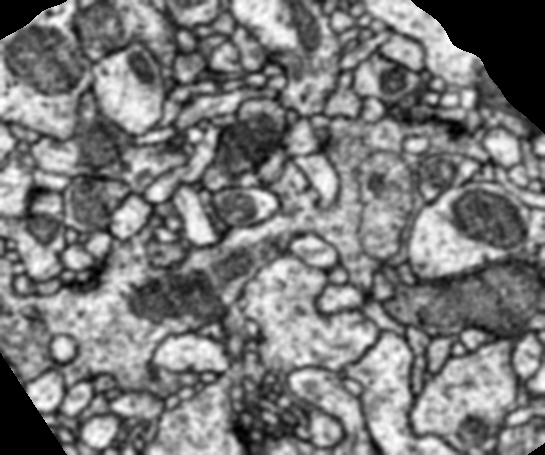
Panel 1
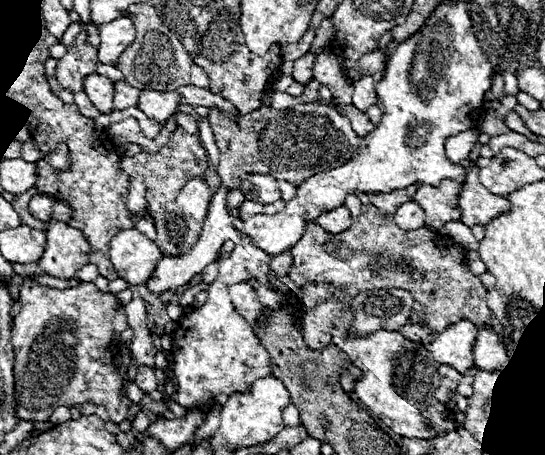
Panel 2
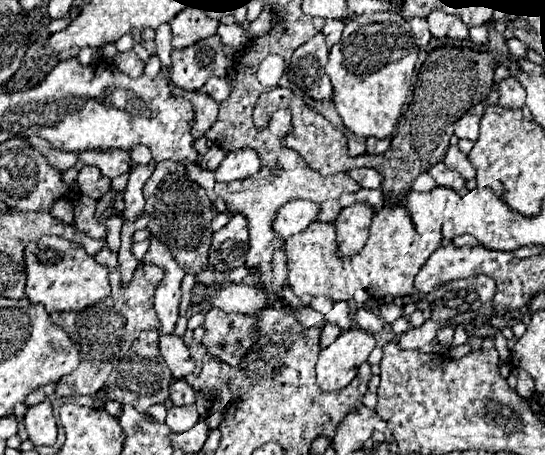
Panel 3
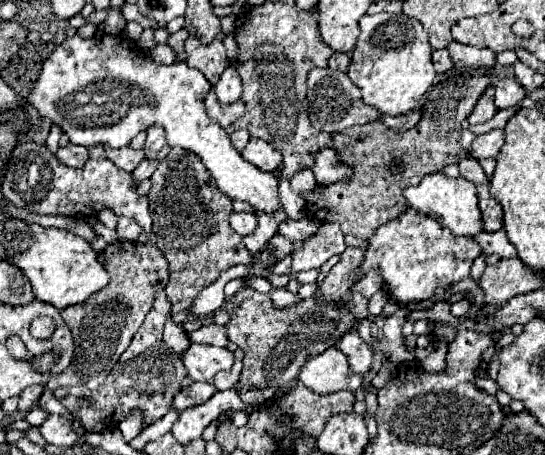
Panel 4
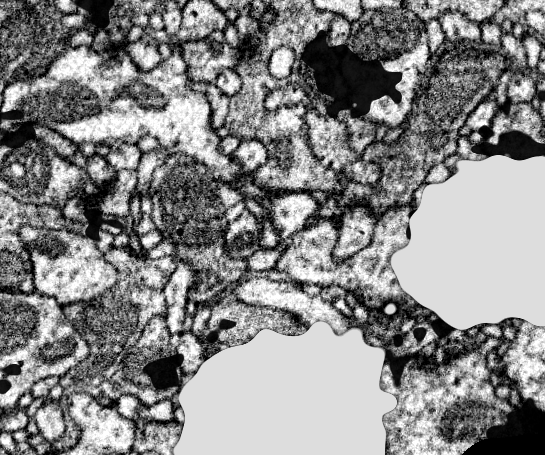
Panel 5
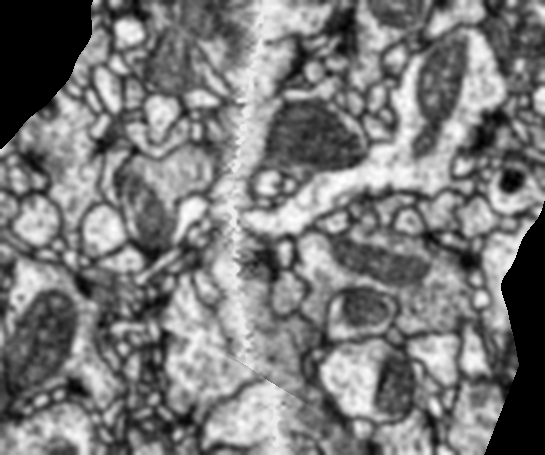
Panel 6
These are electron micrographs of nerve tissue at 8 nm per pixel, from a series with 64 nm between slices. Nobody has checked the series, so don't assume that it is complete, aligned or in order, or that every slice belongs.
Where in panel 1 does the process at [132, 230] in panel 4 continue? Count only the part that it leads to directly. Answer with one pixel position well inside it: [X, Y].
[186, 67]

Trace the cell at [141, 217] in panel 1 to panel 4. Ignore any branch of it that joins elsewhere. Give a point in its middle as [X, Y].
[201, 363]

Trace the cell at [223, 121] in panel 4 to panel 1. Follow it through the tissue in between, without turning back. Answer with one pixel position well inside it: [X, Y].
[343, 101]

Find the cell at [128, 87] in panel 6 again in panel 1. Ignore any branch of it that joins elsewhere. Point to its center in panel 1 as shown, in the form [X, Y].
[99, 243]

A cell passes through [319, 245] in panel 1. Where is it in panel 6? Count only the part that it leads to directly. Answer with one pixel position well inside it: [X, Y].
[447, 97]

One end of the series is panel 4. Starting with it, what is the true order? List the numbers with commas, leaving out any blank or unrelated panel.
4, 6, 2, 5, 3, 1

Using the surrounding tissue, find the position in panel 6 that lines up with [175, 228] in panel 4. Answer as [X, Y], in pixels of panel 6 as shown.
[294, 119]

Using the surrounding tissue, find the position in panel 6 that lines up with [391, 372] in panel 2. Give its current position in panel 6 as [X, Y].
[377, 377]

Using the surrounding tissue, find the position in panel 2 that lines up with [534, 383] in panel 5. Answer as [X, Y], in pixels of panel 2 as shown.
[65, 446]

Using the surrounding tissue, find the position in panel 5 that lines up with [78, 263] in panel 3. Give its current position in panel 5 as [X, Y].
[88, 255]

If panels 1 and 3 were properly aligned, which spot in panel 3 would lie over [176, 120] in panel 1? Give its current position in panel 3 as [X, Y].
[120, 258]

